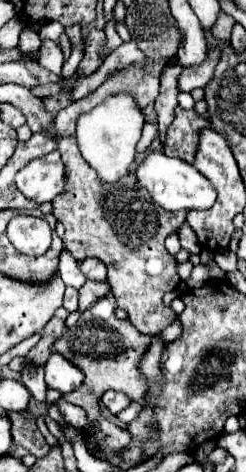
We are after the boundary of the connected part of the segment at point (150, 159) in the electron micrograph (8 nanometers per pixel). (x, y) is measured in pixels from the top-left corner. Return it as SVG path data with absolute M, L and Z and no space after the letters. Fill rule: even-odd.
M149 152L135 168L137 186L145 188L153 202L157 202L165 210L205 210L211 208L217 192L209 184L205 176L201 176L191 164L185 164L181 158L165 156L163 152Z

